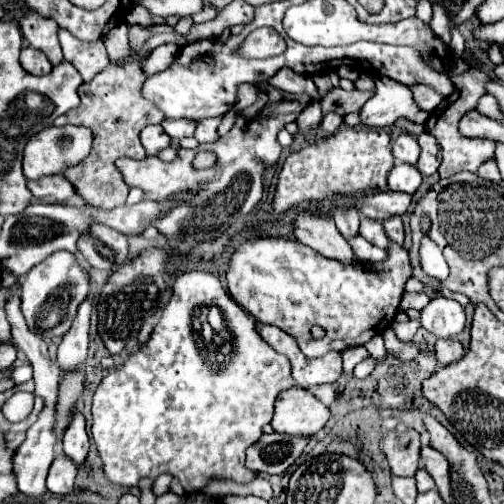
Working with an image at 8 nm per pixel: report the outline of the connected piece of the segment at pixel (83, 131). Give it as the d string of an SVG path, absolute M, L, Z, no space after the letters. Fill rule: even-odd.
M50 125L36 135L32 135L24 147L24 159L22 159L22 169L28 179L40 179L44 175L56 175L62 173L66 167L82 163L92 149L92 131L86 127L76 127L76 125L64 125L56 127Z

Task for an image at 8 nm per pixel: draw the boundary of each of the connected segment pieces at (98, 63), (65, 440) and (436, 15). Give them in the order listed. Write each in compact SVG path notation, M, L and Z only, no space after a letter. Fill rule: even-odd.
M58 29L58 41L64 51L64 59L78 69L78 73L82 75L82 79L86 83L92 81L94 75L104 71L106 65L110 65L106 47L102 41L86 43L86 41L80 41L74 35L70 35L70 31L66 31L66 29Z
M74 409L72 411L72 419L68 423L68 427L64 429L62 435L62 451L74 461L74 463L82 463L86 459L88 453L88 435L84 431L84 415Z
M434 5L432 7L432 21L430 21L430 27L432 27L432 31L444 41L444 43L450 43L452 41L452 21L450 21L450 17L448 17L448 13L446 13L446 9L444 7L440 7L440 5Z

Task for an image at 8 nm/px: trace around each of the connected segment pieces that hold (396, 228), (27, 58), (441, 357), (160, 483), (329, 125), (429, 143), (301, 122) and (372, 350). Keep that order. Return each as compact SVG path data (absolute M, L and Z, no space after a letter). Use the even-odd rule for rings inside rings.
M390 217L390 219L386 219L382 225L384 225L384 231L386 231L386 235L390 237L390 241L402 245L402 241L404 241L402 219L400 219L400 217Z
M26 47L20 53L20 65L30 73L30 75L48 75L52 71L50 61L46 59L46 55L42 55L42 51Z
M438 339L434 351L436 351L436 361L438 361L440 365L456 363L456 361L460 361L460 359L464 357L464 353L466 353L464 347L462 347L462 343L460 343L460 341L454 341L454 339L448 339L448 341Z
M167 473L157 477L152 487L154 494L158 497L167 493L170 490L170 483L172 479L173 477Z
M328 113L328 115L324 115L324 121L322 121L322 129L326 131L326 133L334 133L334 129L338 129L342 125L342 117L338 117L336 113Z
M422 133L418 137L418 143L422 147L422 153L420 153L420 159L418 159L416 167L424 177L430 177L430 175L436 173L436 169L438 169L438 165L442 161L440 147L438 147L438 143L434 143L434 137L430 133Z
M312 100L308 106L310 107L307 107L296 120L299 130L305 133L319 127L323 119L322 109L318 107L320 104L317 100Z
M374 335L374 339L370 339L366 345L366 351L372 355L372 357L382 357L386 353L386 347L384 347L384 339L382 335Z

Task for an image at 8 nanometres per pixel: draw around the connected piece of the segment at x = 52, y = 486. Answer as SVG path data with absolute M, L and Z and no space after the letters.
M58 455L50 465L46 487L56 497L64 497L74 491L74 479L76 479L76 465L66 455Z

